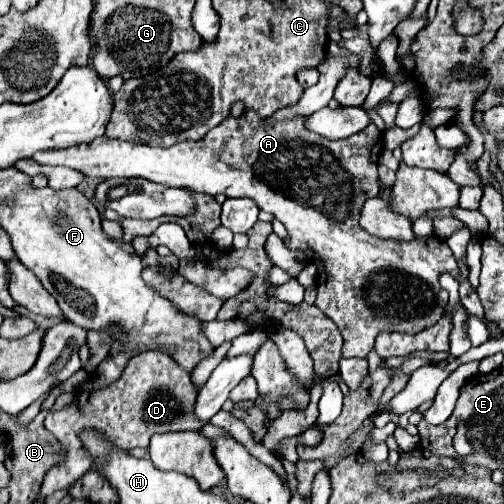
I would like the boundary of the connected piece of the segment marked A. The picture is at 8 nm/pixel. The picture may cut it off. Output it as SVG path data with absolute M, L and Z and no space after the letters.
M246 110L240 118L228 116L216 128L212 128L202 140L184 140L170 148L152 148L148 144L110 140L100 136L90 144L78 144L64 150L38 152L32 158L40 164L68 166L82 172L84 176L98 178L146 178L158 184L186 188L192 192L204 192L210 196L226 194L228 198L252 198L260 210L272 212L288 230L288 248L304 250L308 262L316 264L316 306L328 316L340 330L344 338L342 356L344 358L366 358L374 348L374 340L382 330L396 330L406 334L416 334L424 328L434 326L446 312L448 292L440 286L440 274L448 272L460 280L460 270L456 258L438 236L414 238L410 242L402 240L382 240L370 236L358 226L358 214L368 198L378 196L378 156L382 152L382 132L370 124L362 132L344 140L326 140L304 128L306 118L294 116L294 120L266 124L254 110Z

